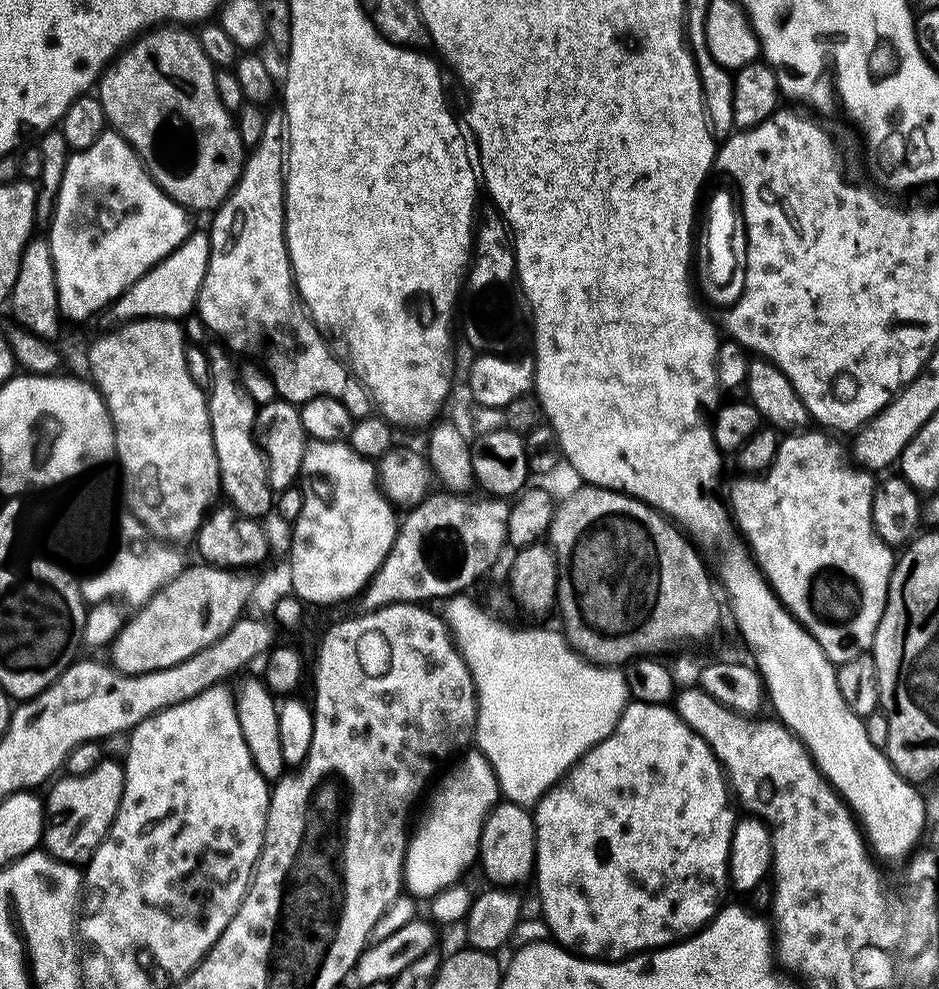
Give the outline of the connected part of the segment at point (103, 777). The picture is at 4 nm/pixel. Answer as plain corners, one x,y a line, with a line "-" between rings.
108,758
101,759
98,767
90,770
90,774
61,775
47,789
43,851
56,860
63,860
65,864
80,866
91,860
93,852
108,835
114,822
123,789
124,769
117,761
115,764

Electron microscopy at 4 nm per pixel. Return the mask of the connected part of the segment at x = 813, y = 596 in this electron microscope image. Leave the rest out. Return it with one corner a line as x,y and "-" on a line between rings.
797,430
785,435
780,441
774,462
768,467
768,471
763,474
741,475
739,477
741,480
733,482
732,493
726,496
726,500
730,505
732,518
737,529
742,533
743,539
746,541
747,547
750,549
751,555
754,557
756,563
760,565
760,570
763,572
764,577
768,579
769,584
776,591
776,597
784,603
788,613
802,627
808,629
810,635
818,642
818,646
822,646
826,658
831,660
833,664
839,666
844,661
852,660
854,657
867,653
871,649
872,639
878,630
878,622
882,618
882,610
886,606
888,583
892,577
894,552
889,544
876,533
876,527
872,521
872,503
876,497
878,487
877,481
875,479
872,481
873,473
869,469
859,467
853,463
849,453
846,451
845,445
843,448
838,441
831,440
828,437
831,435
827,431
812,431

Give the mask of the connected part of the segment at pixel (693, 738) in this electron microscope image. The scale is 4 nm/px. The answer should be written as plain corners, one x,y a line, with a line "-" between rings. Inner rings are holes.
629,702
618,718
616,729
604,740
599,740
590,751
584,753
552,788
534,805
536,821
536,866
534,881
540,891
540,904
544,907
544,920
553,932
555,943
569,952
590,960
619,962
633,954
644,954
678,944
696,935
704,925
716,916
722,907
720,895
729,887
728,855
730,838
736,825
737,813
732,813
730,785
716,755
702,737
667,704

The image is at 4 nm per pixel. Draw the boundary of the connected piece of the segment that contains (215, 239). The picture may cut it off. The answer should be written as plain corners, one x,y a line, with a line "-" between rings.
269,111
264,118
264,129
262,130
262,138
258,142
256,148
251,149
247,153
244,169
240,171
240,180
232,187
232,192
227,200
215,209
212,220
212,228
210,227
210,239
212,242
212,253
210,254
210,262
206,270
206,278
202,282
202,290
199,298
196,299
195,311
200,312
200,320
212,332
217,332
222,339
228,340
228,344
236,352
245,352
248,356
261,356
263,367
269,376
272,377
276,394
279,399
289,400
291,404
302,406
306,402
310,402
319,396
329,396
338,402
342,402
342,406
346,406
346,410
350,410
350,414
354,418
362,416
371,416
374,412
372,398
369,396
368,389
363,383
350,371
349,365
343,359
341,361
334,353
328,349
328,344
324,341
321,325
313,319
312,313
309,312
307,305
304,304
303,298
300,296
299,289
296,288
296,280
292,275
291,260
288,257
287,242
285,240
285,161
288,155
288,130
285,124
285,115
283,111

